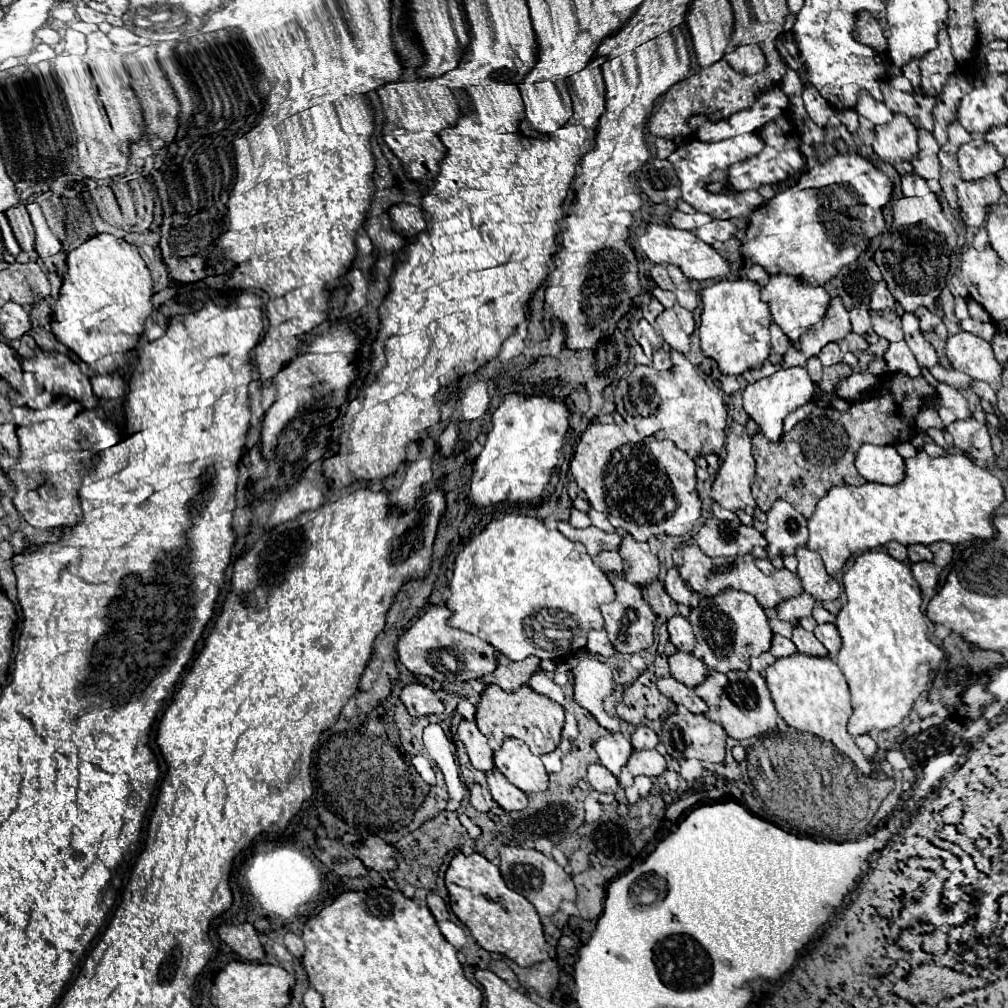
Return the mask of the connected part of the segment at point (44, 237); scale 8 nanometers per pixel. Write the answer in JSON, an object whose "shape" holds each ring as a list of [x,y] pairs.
{"shape":[[[26,204],[28,208],[28,214],[32,218],[32,224],[34,224],[34,230],[36,230],[36,252],[40,254],[40,258],[48,258],[56,252],[60,252],[62,244],[60,240],[50,232],[46,220],[44,220],[44,214],[40,210],[38,204]]]}

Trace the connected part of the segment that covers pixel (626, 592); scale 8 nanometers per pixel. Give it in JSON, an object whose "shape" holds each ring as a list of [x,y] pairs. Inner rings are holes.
{"shape":[[[612,576],[612,584],[616,588],[616,600],[606,606],[600,606],[602,616],[606,620],[608,640],[622,654],[634,654],[634,652],[642,652],[642,650],[650,648],[654,642],[654,634],[652,634],[654,632],[654,612],[652,612],[652,608],[642,598],[642,592],[638,586],[626,582],[624,578],[618,578],[618,576]]]}

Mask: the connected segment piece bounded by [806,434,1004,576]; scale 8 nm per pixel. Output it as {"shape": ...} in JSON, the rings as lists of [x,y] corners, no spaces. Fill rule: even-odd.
{"shape":[[[916,434],[912,438],[912,444],[918,448],[916,458],[908,460],[908,472],[906,478],[896,486],[884,486],[876,482],[866,482],[864,486],[840,486],[828,490],[828,494],[816,504],[814,514],[808,518],[808,530],[810,538],[806,548],[818,552],[824,560],[826,572],[832,576],[836,574],[846,560],[856,552],[874,550],[878,546],[884,546],[892,540],[910,546],[910,544],[932,544],[932,542],[950,542],[950,544],[962,544],[968,540],[988,540],[994,536],[992,528],[992,514],[994,510],[1004,502],[1004,490],[996,476],[990,474],[990,470],[976,466],[966,454],[946,454],[932,458],[922,450],[922,436]]]}

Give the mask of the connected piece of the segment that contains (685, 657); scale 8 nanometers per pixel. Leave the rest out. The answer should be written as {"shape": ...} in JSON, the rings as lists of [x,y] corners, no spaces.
{"shape":[[[676,652],[670,658],[670,674],[688,688],[696,688],[710,674],[710,668],[688,652]]]}

